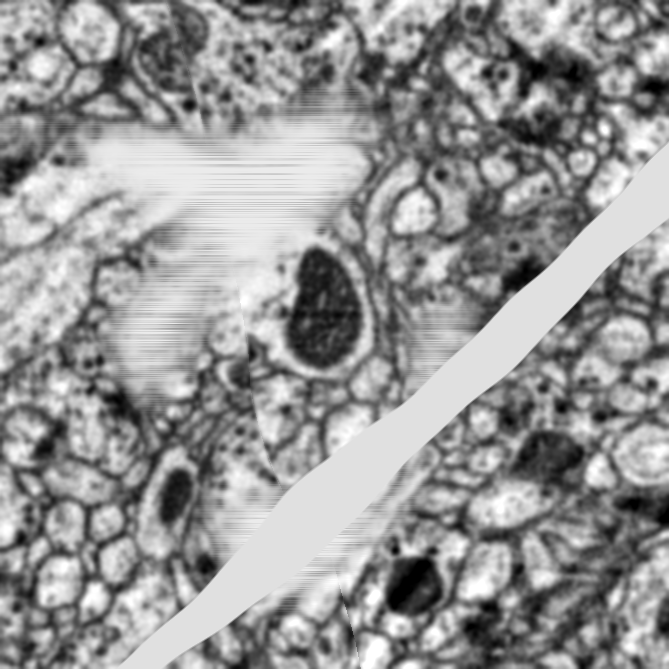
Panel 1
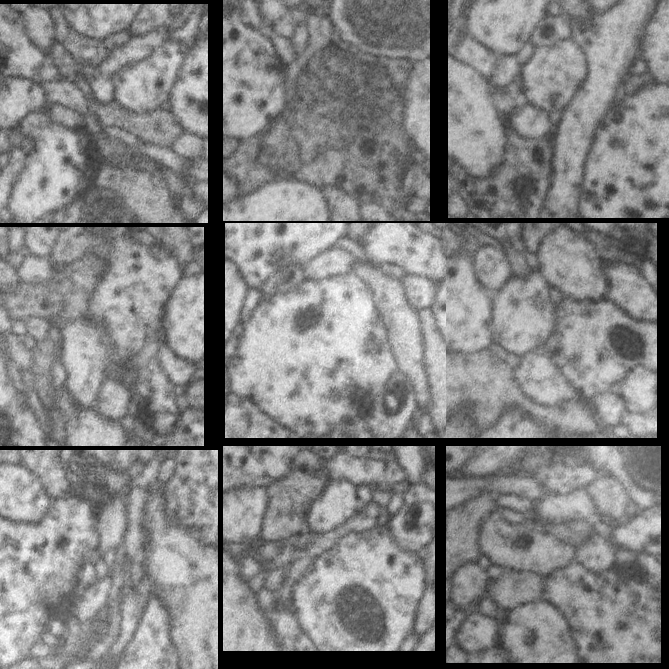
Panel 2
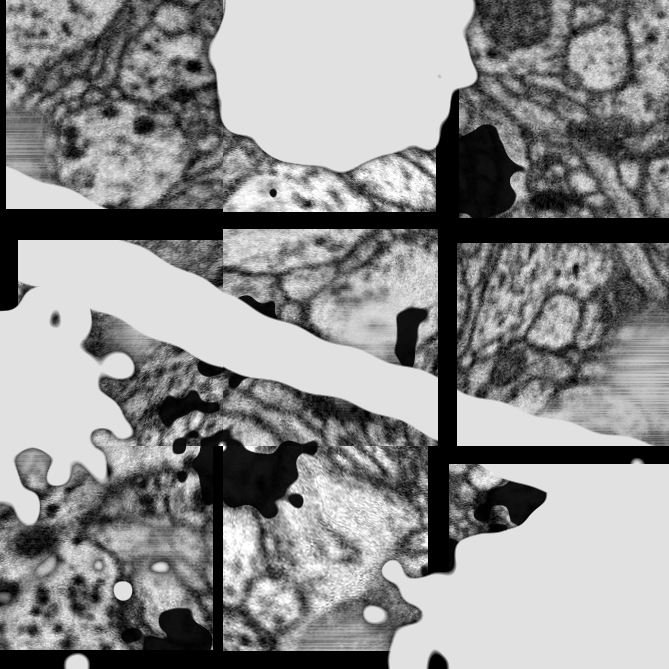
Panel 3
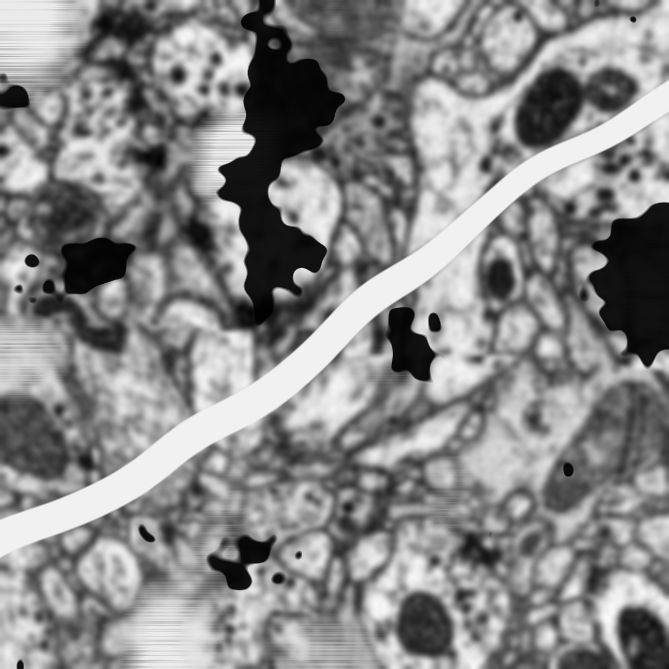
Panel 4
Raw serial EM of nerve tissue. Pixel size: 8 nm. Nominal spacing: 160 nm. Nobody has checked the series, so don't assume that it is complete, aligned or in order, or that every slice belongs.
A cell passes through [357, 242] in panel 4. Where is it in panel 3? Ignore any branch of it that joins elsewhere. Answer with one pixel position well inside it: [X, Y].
[300, 284]

